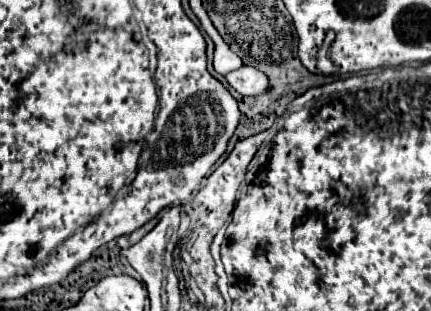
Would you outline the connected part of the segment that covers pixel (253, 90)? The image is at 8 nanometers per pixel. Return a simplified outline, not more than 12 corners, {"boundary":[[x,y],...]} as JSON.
{"boundary":[[243,66],[225,78],[243,96],[267,90],[267,76]]}

